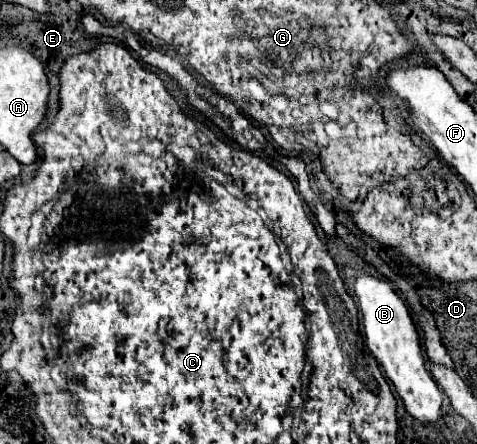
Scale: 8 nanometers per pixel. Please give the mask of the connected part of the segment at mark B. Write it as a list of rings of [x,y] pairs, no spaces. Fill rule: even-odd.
[[[367,272],[357,274],[355,296],[359,298],[359,310],[363,314],[363,328],[367,338],[365,342],[375,360],[385,370],[387,378],[393,382],[399,398],[405,404],[405,410],[421,422],[437,420],[441,416],[441,390],[433,380],[429,368],[425,366],[419,346],[419,334],[405,302],[397,296],[397,292],[391,288],[387,280],[381,280]]]

